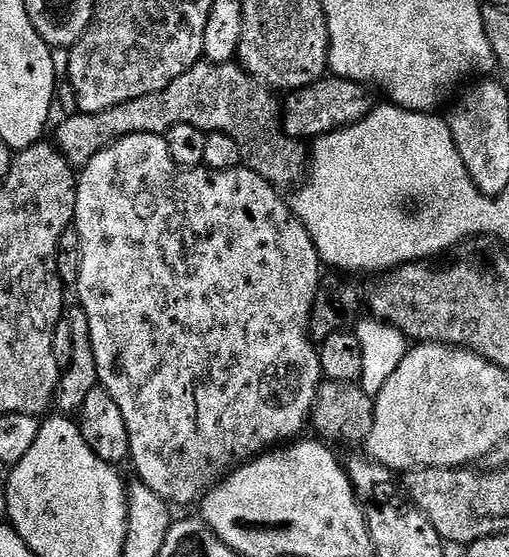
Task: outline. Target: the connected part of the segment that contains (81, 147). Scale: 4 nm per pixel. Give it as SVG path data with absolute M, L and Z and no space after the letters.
M205 60L197 62L184 76L172 80L168 88L160 92L152 92L143 98L128 100L116 108L108 108L104 112L95 114L75 113L75 118L66 118L58 126L58 138L56 145L58 151L69 160L71 166L81 168L96 156L96 152L107 150L110 143L118 138L132 136L133 134L160 134L165 135L176 124L192 124L192 128L200 128L208 134L227 134L236 140L236 145L240 147L242 161L245 169L259 174L265 182L279 191L286 192L291 188L297 187L299 183L307 177L310 164L310 155L305 141L297 138L287 138L286 131L282 129L282 111L283 103L279 95L247 74L241 65L234 62L225 62L224 64L214 64Z

